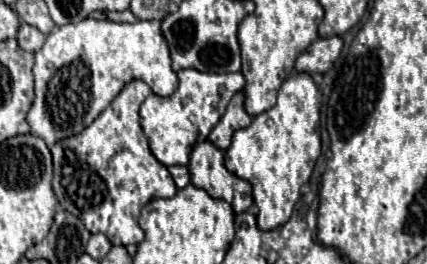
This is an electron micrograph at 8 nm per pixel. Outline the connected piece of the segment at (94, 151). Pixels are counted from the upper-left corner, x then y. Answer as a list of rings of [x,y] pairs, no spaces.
[[[142,80],[128,82],[90,126],[50,146],[54,158],[52,188],[58,202],[76,214],[92,234],[102,232],[112,244],[140,244],[144,240],[138,226],[140,210],[156,198],[172,198],[178,192],[168,168],[154,158],[140,126],[140,104],[150,92]]]

